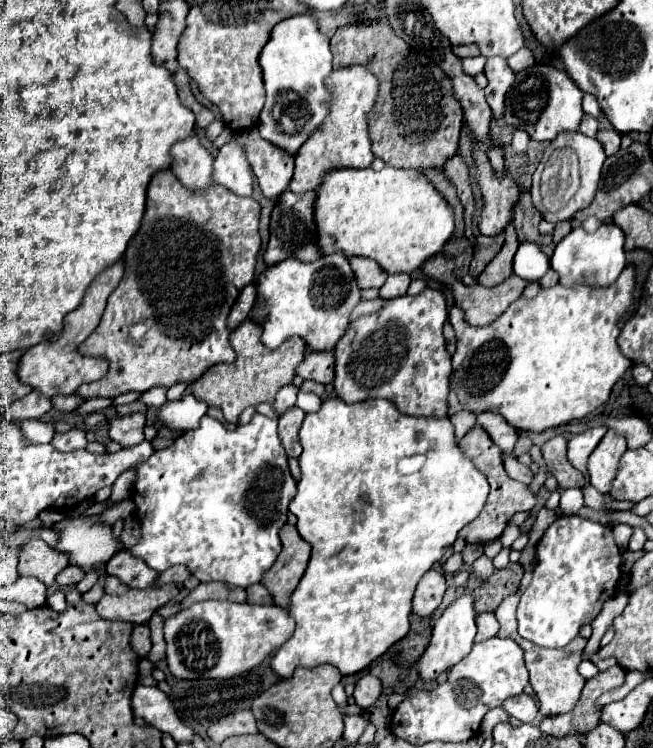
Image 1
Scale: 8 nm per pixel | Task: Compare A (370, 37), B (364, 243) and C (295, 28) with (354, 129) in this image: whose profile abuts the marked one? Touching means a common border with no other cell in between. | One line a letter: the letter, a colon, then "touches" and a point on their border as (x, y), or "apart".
A: touches (375, 101)
B: touches (337, 169)
C: touches (327, 115)

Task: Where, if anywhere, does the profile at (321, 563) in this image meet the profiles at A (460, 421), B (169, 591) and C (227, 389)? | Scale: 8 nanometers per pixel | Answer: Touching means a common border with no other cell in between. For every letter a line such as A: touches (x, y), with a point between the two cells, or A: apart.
A: touches (453, 428)
B: apart
C: apart

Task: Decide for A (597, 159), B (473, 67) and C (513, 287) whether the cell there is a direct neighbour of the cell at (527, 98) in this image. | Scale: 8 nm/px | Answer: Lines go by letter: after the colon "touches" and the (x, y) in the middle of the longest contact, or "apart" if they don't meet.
A: touches (566, 131)
B: apart
C: apart

